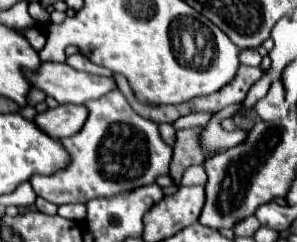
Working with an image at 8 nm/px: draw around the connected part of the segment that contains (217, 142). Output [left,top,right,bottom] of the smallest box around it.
[200,118,246,156]

